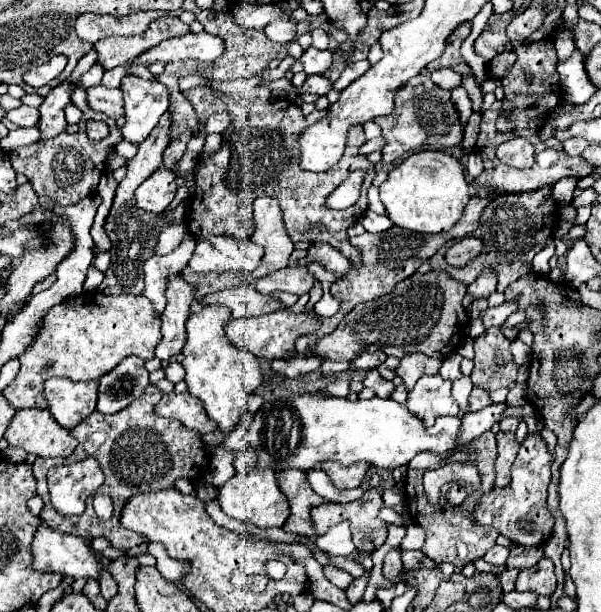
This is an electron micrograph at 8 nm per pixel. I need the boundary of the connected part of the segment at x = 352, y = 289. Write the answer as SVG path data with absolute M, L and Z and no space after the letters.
M471 198L469 204L465 206L465 212L463 216L459 218L459 222L447 232L447 234L415 234L411 230L401 230L397 226L385 230L385 232L379 232L379 234L371 234L371 232L363 232L361 236L355 236L351 238L349 242L353 246L357 246L361 252L363 252L363 266L359 270L349 270L343 278L339 278L339 282L335 282L331 286L331 296L339 300L339 312L333 316L333 318L323 318L323 326L313 332L313 334L305 334L297 340L295 344L295 350L303 356L313 356L313 346L319 338L331 334L339 322L349 314L349 310L353 310L353 306L361 304L361 302L367 302L367 300L373 300L373 298L379 298L383 294L389 294L397 282L409 278L427 258L431 258L445 242L449 240L455 240L455 238L465 238L469 236L475 228L477 228L477 222L479 222L479 216L483 212L483 208L487 206L487 200L479 200L479 198Z

